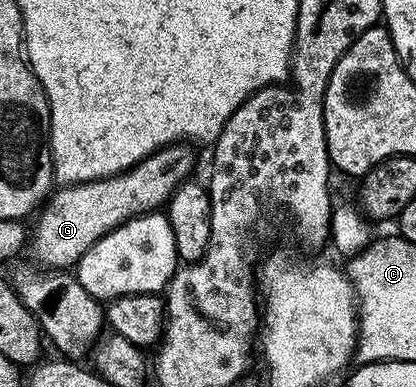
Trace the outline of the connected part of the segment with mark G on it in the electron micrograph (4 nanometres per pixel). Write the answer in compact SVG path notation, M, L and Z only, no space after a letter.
M153 154L137 162L131 170L95 182L82 182L78 186L62 186L49 195L48 201L37 215L38 223L28 238L28 254L42 268L65 271L82 259L82 254L96 244L96 240L112 232L130 218L138 218L165 207L174 189L191 177L196 160L158 160Z

